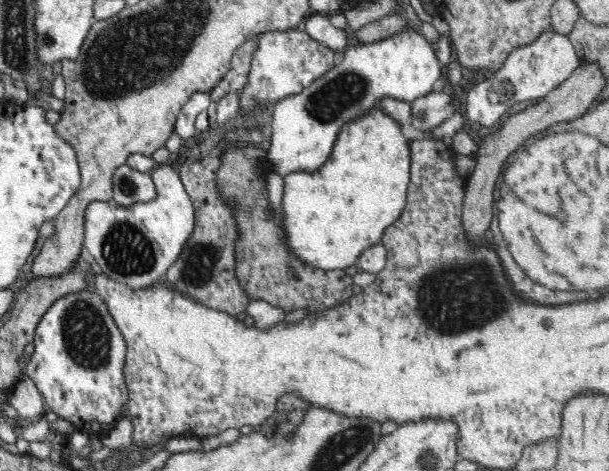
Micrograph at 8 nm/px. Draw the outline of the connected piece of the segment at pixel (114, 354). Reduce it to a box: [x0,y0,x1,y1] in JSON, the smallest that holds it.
[23,290,131,438]

